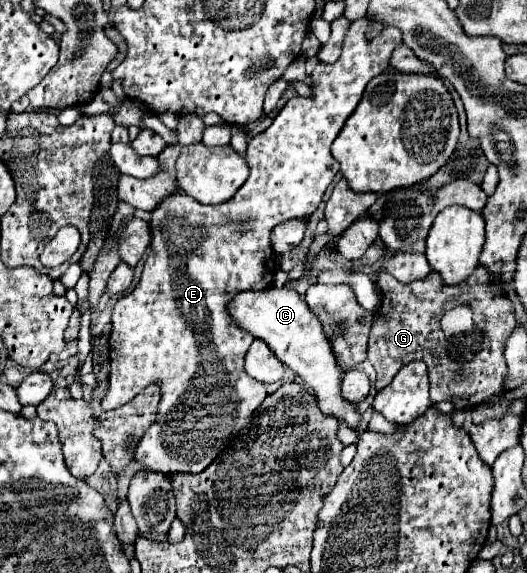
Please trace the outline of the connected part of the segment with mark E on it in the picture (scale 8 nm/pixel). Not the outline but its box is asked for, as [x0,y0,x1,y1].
[105,19,403,475]

